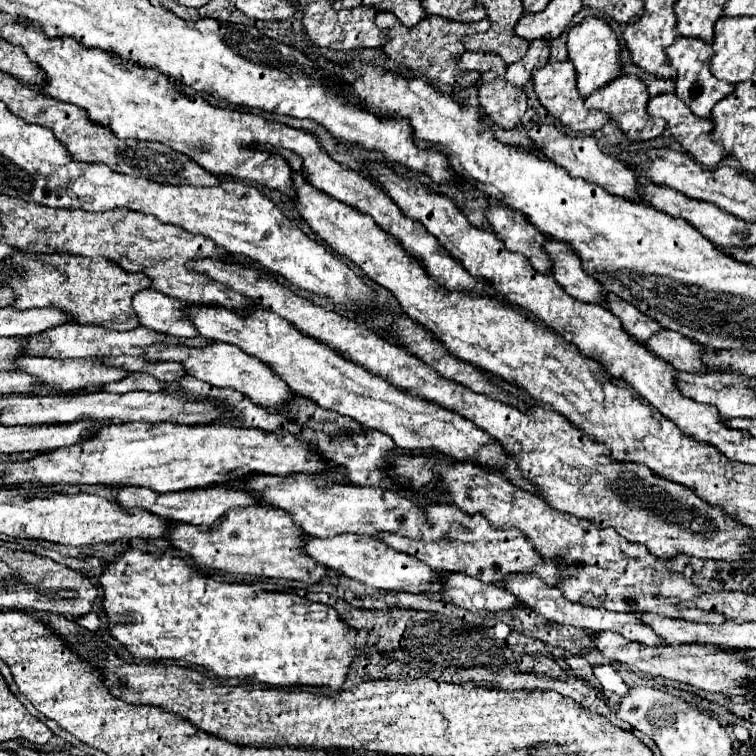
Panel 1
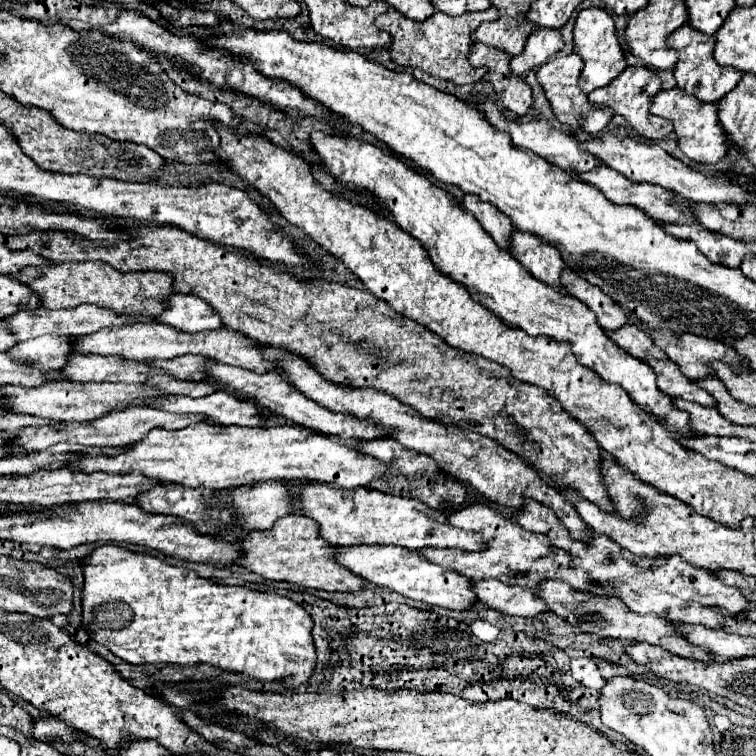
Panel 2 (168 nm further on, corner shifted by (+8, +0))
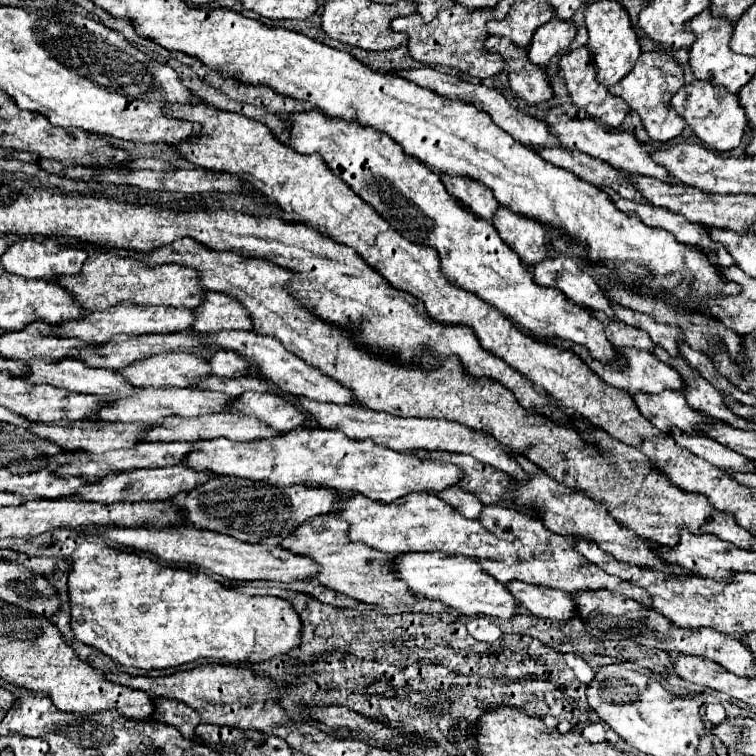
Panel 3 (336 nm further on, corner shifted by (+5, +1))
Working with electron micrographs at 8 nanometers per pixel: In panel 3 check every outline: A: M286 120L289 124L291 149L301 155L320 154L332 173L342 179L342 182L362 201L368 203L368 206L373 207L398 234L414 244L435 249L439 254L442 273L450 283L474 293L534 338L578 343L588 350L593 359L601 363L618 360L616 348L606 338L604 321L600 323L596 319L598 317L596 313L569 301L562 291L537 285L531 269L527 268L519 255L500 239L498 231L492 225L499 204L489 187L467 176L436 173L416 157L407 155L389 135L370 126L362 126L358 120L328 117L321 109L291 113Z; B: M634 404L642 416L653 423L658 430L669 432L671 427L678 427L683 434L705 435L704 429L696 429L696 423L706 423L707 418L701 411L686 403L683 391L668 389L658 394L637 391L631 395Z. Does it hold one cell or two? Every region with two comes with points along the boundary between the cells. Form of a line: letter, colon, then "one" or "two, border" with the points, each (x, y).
A: two, border (440, 174), (441, 182), (457, 200), (474, 215), (491, 222)
B: one

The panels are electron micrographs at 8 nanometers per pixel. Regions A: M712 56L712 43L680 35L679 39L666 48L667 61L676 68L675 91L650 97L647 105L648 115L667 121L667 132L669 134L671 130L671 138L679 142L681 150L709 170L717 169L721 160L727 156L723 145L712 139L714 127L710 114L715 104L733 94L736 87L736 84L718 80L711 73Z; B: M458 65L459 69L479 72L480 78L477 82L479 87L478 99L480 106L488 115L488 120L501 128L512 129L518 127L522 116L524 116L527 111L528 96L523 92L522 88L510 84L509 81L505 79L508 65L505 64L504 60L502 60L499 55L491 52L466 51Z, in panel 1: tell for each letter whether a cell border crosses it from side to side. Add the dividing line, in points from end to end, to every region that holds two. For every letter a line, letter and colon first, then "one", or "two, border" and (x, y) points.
A: two, border (674, 92), (694, 113), (700, 117), (709, 117)
B: one

